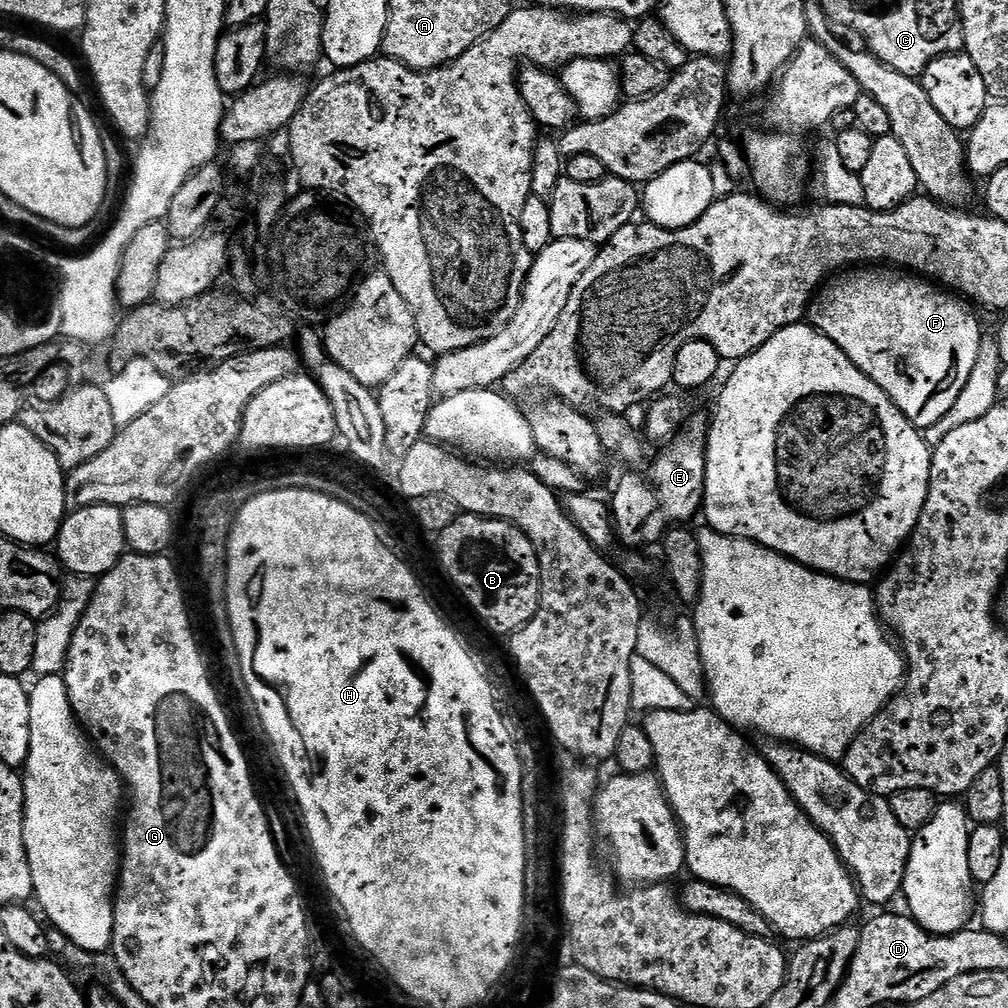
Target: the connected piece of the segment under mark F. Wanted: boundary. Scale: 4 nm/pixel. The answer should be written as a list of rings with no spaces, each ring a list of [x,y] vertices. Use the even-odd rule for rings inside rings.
[[[860,266],[832,279],[815,293],[811,301],[811,327],[830,337],[847,354],[850,362],[870,377],[917,428],[927,430],[944,415],[947,417],[952,411],[958,385],[967,379],[979,352],[982,328],[975,314],[967,308],[969,305],[959,295],[949,294],[931,279],[884,266]]]

